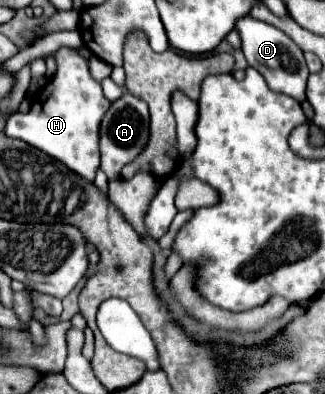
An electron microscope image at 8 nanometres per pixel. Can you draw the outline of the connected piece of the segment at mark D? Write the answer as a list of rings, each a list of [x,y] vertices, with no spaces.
[[[253,16],[239,18],[235,22],[235,30],[241,36],[241,50],[249,62],[249,66],[263,74],[269,88],[275,92],[287,94],[287,96],[295,98],[297,102],[303,102],[305,100],[305,84],[309,78],[309,70],[307,70],[307,64],[303,58],[303,50],[285,32],[281,32],[273,24],[261,22]]]

